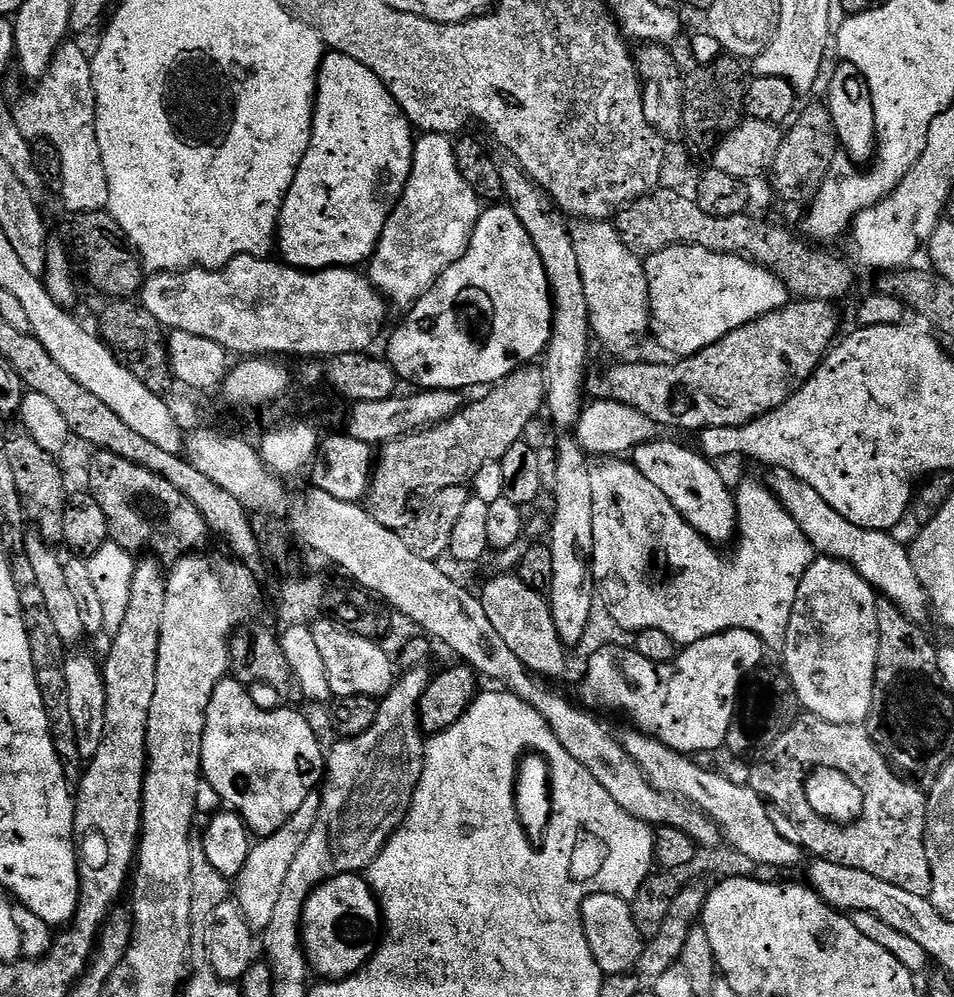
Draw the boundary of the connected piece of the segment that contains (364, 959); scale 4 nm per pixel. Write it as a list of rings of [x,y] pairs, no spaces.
[[[355,872],[335,876],[319,884],[306,902],[302,921],[304,952],[313,973],[325,981],[344,980],[371,960],[382,939],[380,901],[367,879]]]

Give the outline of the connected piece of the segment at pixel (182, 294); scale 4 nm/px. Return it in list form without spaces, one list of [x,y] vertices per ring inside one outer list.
[[[239,256],[228,263],[225,268],[187,268],[185,272],[158,272],[149,275],[145,279],[139,293],[139,299],[144,308],[158,318],[158,322],[165,329],[186,334],[198,334],[198,338],[210,338],[210,342],[218,342],[229,354],[236,354],[244,358],[284,358],[280,356],[300,356],[299,358],[327,358],[329,356],[341,356],[342,354],[354,354],[355,352],[368,352],[371,344],[380,336],[384,328],[384,319],[390,311],[389,305],[383,296],[377,292],[372,281],[363,271],[355,267],[347,268],[321,268],[319,270],[305,270],[292,268],[276,258],[261,258],[259,256]]]

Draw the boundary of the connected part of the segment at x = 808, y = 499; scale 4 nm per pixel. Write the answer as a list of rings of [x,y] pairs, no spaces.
[[[779,470],[771,473],[770,487],[782,502],[782,506],[798,522],[802,534],[812,543],[813,549],[821,556],[832,556],[835,560],[845,560],[851,564],[871,588],[876,589],[883,599],[894,602],[902,614],[906,614],[917,622],[924,622],[930,616],[930,601],[924,593],[922,582],[918,582],[918,574],[914,574],[914,566],[910,562],[910,554],[905,545],[895,540],[895,535],[886,532],[866,530],[862,526],[854,526],[854,522],[846,522],[814,486],[806,486],[798,478],[788,472]]]

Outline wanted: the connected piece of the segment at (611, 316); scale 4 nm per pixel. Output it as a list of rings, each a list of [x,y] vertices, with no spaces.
[[[576,220],[570,228],[574,242],[574,254],[578,254],[578,270],[582,270],[582,286],[586,286],[586,306],[588,307],[588,326],[593,337],[596,336],[608,348],[632,348],[650,332],[650,313],[648,311],[648,279],[644,273],[644,260],[635,256],[622,242],[615,223],[602,220]]]

